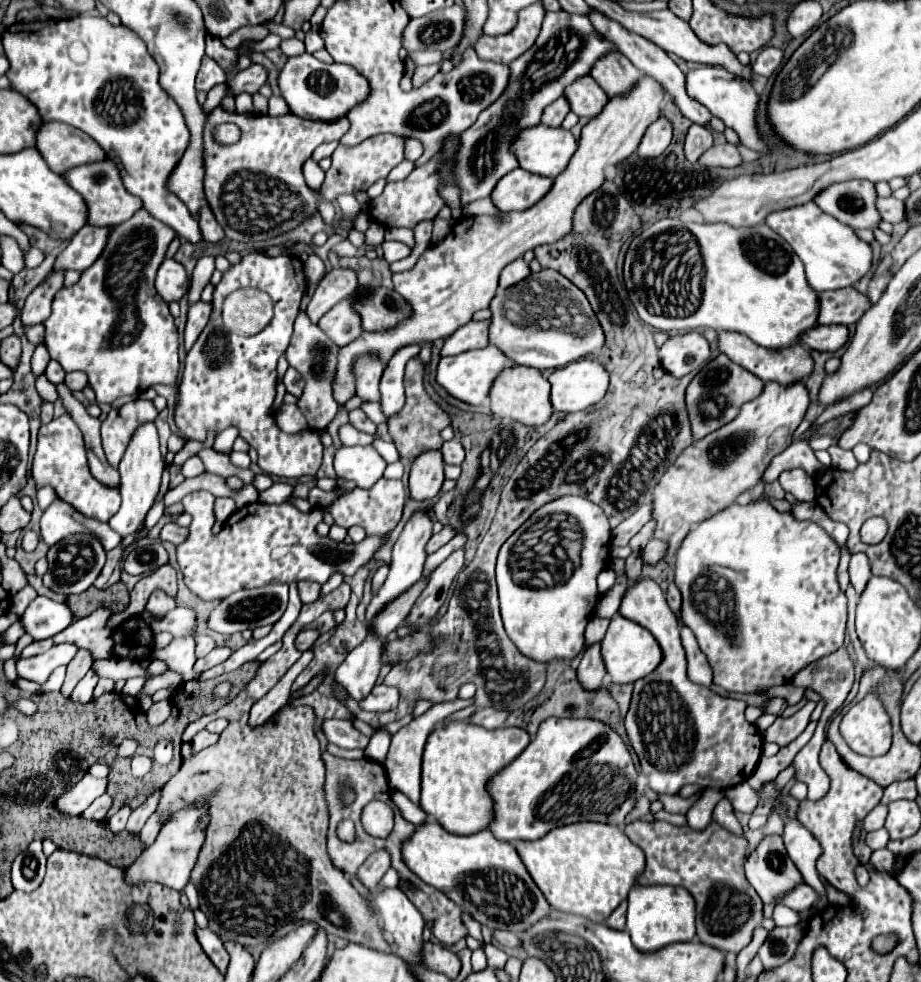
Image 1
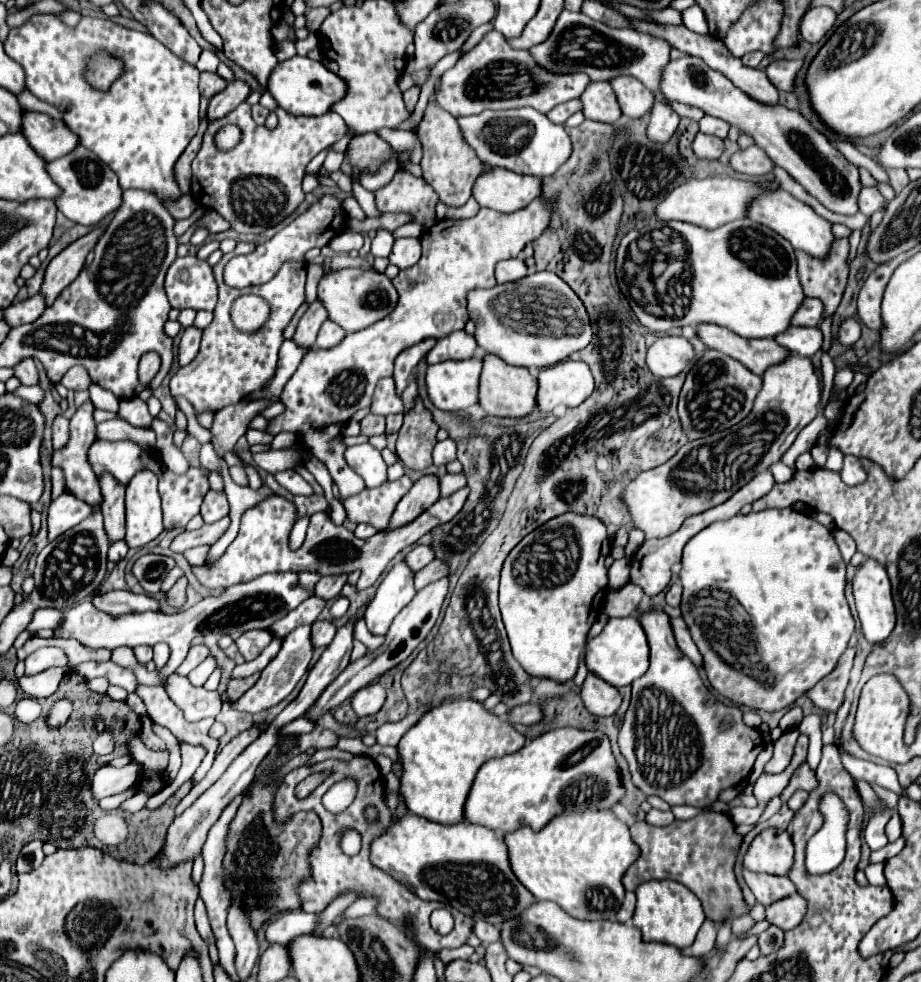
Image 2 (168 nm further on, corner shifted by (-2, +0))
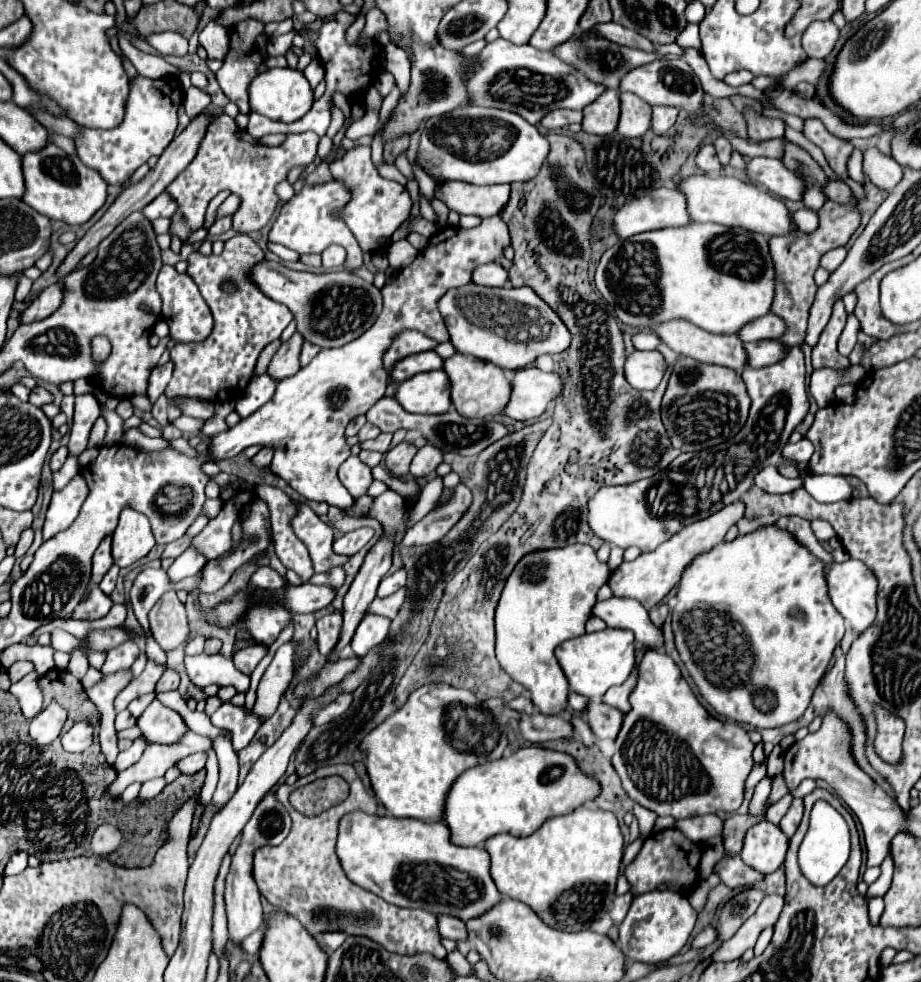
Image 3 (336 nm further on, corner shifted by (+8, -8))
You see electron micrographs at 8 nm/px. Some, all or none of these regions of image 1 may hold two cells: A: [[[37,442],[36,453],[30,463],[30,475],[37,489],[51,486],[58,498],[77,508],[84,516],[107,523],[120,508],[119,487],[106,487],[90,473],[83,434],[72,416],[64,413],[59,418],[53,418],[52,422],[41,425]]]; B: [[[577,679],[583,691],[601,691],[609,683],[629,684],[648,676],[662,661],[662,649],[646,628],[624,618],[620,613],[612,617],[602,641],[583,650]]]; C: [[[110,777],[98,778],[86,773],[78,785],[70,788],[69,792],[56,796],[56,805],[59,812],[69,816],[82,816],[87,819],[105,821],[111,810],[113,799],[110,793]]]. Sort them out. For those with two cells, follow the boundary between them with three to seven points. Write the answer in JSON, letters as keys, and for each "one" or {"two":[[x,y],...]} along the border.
{"A":"one","B":{"two":[[599,643],[598,651],[609,682]]},"C":{"two":[[109,791],[98,796],[80,814]]}}

